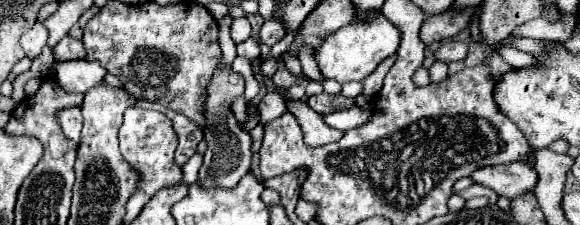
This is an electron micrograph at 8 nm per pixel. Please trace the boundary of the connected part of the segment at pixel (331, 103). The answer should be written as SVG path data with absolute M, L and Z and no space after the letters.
M318 94L318 96L310 96L308 98L308 106L318 112L318 114L330 114L330 112L336 112L336 110L342 110L342 108L352 108L356 106L356 100L354 98L346 98L342 94Z

